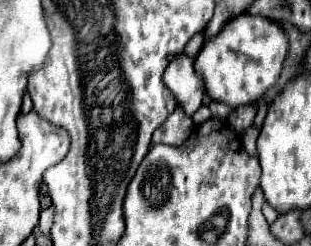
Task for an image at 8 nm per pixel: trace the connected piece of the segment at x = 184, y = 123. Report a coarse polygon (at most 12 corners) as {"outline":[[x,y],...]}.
{"outline":[[181,105],[159,129],[153,143],[179,147],[193,129]]}

